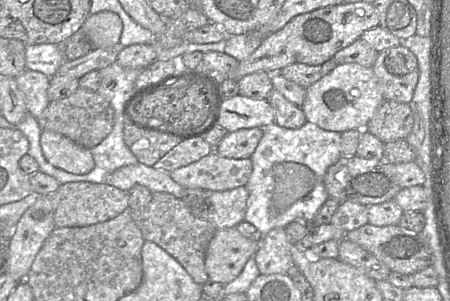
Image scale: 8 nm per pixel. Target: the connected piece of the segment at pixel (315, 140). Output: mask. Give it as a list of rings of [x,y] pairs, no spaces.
[[[308,121],[298,129],[281,127],[275,122],[265,126],[263,136],[250,157],[252,173],[246,184],[249,197],[244,220],[253,224],[262,235],[274,228],[285,228],[297,218],[312,222],[320,207],[329,198],[324,185],[326,171],[342,156],[339,132],[324,130]]]

